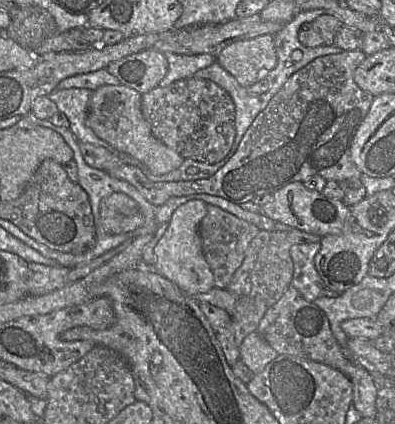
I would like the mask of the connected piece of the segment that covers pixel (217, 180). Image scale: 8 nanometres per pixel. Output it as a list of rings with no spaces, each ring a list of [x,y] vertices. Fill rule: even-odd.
[[[361,49],[343,50],[318,57],[292,74],[254,119],[233,156],[208,178],[153,182],[140,168],[127,164],[107,173],[133,185],[156,208],[171,197],[201,193],[241,204],[260,194],[273,194],[290,183],[305,182],[314,175],[336,182],[360,178],[362,173],[351,158],[351,146],[374,100],[354,80],[354,72],[365,58]]]

